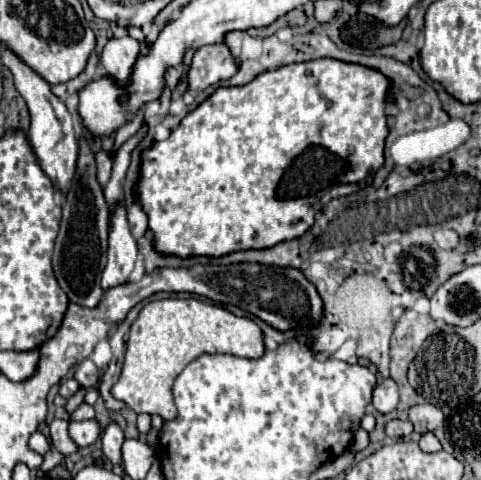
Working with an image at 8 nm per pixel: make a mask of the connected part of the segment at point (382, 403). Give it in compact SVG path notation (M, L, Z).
M384 379L380 385L376 385L372 395L372 405L380 413L390 413L398 405L398 385L394 379Z

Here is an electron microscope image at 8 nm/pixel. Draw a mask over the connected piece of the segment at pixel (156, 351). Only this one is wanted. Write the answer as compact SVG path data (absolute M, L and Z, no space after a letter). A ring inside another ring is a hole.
M198 299L152 301L142 307L130 327L122 375L112 387L112 395L136 413L160 415L166 421L174 419L176 405L172 383L190 361L204 353L230 353L244 359L260 359L264 355L262 329L252 319L236 317L222 307L204 305Z

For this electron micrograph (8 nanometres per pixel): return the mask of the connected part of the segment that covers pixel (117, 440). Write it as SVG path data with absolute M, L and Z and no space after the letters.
M112 421L102 433L102 451L104 451L108 461L118 463L122 459L122 455L120 455L122 443L124 443L124 431L122 431L122 427L118 423Z

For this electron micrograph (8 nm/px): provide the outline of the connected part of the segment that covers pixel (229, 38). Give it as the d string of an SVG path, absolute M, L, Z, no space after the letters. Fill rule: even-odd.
M230 31L224 35L224 45L230 49L236 63L240 63L240 47L242 47L244 31Z

